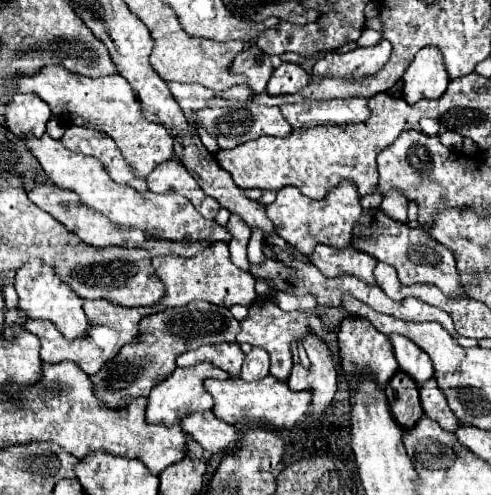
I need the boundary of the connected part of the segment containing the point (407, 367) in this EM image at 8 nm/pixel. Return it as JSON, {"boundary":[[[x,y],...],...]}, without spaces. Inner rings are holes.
{"boundary":[[[393,335],[389,337],[393,351],[395,351],[395,359],[399,363],[399,369],[403,373],[407,373],[419,387],[423,383],[427,383],[433,377],[433,365],[431,359],[425,351],[421,351],[413,341],[409,341],[407,337],[399,337]]]}

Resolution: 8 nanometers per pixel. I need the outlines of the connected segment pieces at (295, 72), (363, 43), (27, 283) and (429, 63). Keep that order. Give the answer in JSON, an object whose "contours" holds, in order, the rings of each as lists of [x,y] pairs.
{"contours":[[[[281,63],[275,67],[267,93],[269,95],[293,95],[299,93],[309,83],[309,75],[303,71],[301,65],[295,63]]],[[[365,29],[361,33],[361,37],[357,39],[357,45],[359,47],[371,47],[371,45],[377,45],[377,41],[381,43],[383,41],[383,35],[379,31],[373,31],[373,29]]],[[[29,261],[21,271],[17,271],[15,291],[19,295],[19,309],[27,319],[51,321],[67,341],[73,341],[85,333],[87,317],[85,317],[83,307],[81,307],[83,299],[77,297],[65,283],[57,281],[53,269],[49,269],[41,261]]],[[[425,47],[417,53],[403,75],[403,99],[409,105],[419,99],[437,99],[445,93],[449,77],[445,73],[441,53],[433,47]]]]}

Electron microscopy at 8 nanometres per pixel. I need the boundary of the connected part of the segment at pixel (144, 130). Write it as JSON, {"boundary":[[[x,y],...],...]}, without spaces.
{"boundary":[[[47,65],[41,69],[41,73],[37,73],[37,77],[21,77],[17,91],[37,93],[51,107],[51,111],[69,125],[83,125],[85,129],[107,133],[117,143],[123,157],[143,177],[147,177],[159,163],[173,157],[173,137],[163,125],[151,123],[141,115],[141,107],[133,89],[117,73],[91,79],[71,73],[59,65]]]}

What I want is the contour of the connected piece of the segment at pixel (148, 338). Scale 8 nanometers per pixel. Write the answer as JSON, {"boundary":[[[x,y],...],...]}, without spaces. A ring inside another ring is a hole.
{"boundary":[[[193,301],[181,309],[143,317],[139,323],[137,339],[121,349],[121,353],[109,361],[109,365],[103,365],[99,373],[89,377],[93,383],[93,393],[101,403],[113,407],[125,407],[139,397],[149,397],[149,391],[175,371],[177,355],[207,343],[235,343],[239,331],[241,325],[227,307],[219,307],[207,301]]]}

